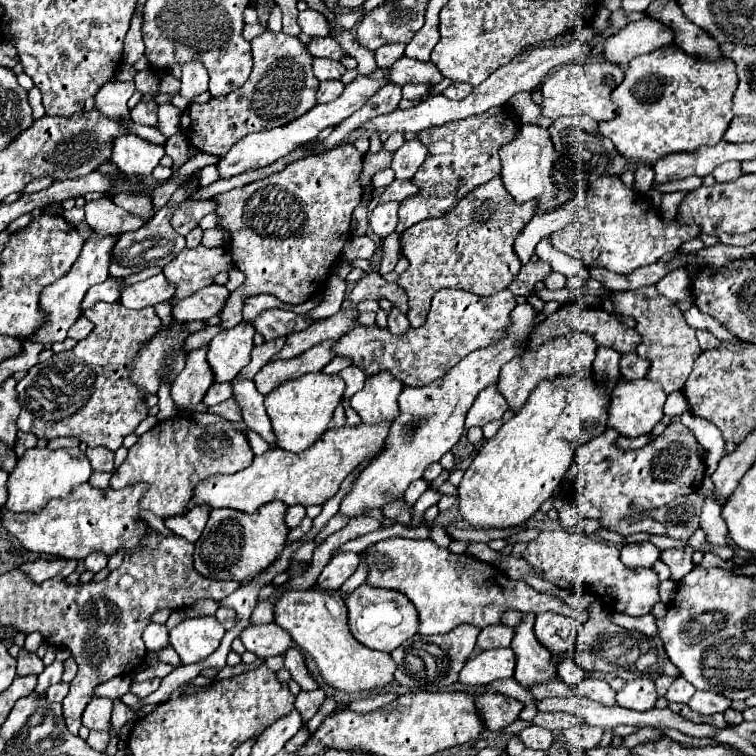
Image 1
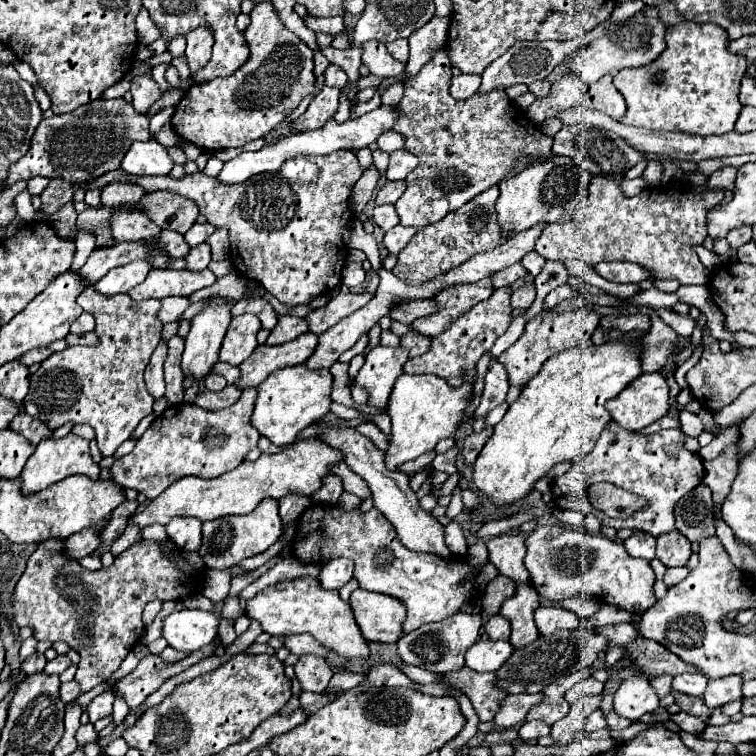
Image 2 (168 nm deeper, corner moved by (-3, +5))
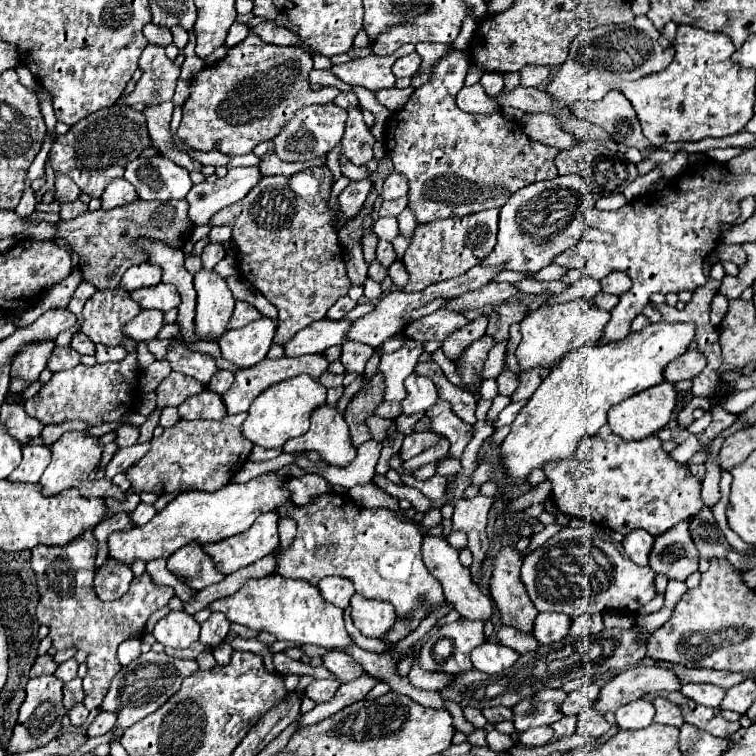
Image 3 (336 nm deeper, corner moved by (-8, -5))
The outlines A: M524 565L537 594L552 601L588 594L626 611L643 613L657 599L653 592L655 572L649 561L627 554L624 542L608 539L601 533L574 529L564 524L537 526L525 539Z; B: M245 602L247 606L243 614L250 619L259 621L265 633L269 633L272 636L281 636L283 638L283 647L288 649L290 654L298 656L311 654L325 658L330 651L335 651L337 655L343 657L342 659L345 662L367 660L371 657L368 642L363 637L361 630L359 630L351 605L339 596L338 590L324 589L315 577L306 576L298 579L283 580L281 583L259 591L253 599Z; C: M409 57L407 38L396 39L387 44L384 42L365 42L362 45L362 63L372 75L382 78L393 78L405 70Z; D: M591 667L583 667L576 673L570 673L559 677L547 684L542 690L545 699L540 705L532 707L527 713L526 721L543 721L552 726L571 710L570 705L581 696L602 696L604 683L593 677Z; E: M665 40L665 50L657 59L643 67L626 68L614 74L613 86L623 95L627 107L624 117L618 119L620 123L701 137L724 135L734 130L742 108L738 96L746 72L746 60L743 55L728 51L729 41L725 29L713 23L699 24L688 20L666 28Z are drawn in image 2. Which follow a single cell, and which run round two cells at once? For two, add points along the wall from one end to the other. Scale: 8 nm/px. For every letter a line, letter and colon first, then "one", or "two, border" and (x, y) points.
A: one
B: two, border (279, 635), (289, 632), (305, 632), (330, 650)
C: two, border (386, 44), (386, 49), (395, 58), (405, 63)
D: two, border (587, 675), (585, 678), (575, 682), (563, 694), (563, 699), (569, 705)
E: one

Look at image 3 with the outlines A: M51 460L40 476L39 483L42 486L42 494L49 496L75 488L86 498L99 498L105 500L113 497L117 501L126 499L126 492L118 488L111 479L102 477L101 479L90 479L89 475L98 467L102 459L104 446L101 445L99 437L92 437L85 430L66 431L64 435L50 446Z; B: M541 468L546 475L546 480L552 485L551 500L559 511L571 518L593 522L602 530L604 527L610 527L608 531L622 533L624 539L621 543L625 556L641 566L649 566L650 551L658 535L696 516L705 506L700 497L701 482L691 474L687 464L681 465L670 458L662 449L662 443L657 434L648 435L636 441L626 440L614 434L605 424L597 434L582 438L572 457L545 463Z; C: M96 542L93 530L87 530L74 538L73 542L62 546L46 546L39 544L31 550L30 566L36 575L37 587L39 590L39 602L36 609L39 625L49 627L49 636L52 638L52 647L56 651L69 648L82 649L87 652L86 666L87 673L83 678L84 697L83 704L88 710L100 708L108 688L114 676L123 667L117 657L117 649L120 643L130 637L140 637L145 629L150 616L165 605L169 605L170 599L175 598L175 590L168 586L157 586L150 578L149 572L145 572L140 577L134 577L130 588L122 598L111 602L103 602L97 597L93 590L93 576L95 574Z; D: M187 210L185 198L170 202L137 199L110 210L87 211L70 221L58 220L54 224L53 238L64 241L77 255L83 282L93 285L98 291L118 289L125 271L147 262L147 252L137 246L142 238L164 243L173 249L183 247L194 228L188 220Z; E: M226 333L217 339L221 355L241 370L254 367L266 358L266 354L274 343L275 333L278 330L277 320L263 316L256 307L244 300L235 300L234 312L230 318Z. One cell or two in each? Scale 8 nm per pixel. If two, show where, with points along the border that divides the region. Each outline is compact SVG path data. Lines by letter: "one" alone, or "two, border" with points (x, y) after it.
A: one
B: two, border (624, 536), (634, 528), (643, 528), (655, 537)
C: one
D: one
E: two, border (263, 316), (238, 328), (227, 330)

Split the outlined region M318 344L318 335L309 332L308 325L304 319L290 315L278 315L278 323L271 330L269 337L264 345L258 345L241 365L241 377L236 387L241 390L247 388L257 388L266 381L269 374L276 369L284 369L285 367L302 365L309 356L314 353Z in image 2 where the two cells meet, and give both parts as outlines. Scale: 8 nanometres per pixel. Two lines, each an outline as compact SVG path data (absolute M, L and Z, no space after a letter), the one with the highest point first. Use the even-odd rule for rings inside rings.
M278 315L278 323L271 330L265 345L277 346L287 343L306 331L308 331L308 325L304 319L290 315Z
M306 331L299 337L277 346L258 345L241 365L241 377L236 387L241 390L257 388L276 369L302 365L314 353L318 335Z

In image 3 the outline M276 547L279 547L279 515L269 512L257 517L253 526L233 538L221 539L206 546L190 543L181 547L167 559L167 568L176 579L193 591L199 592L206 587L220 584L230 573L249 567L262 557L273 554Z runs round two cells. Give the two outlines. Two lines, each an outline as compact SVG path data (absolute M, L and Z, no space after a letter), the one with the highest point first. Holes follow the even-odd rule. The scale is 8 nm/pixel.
M269 512L257 517L253 526L233 538L202 546L224 576L249 567L279 547L279 515Z
M190 543L175 551L167 559L167 568L176 579L196 592L220 584L225 578L214 566L212 558L197 543Z

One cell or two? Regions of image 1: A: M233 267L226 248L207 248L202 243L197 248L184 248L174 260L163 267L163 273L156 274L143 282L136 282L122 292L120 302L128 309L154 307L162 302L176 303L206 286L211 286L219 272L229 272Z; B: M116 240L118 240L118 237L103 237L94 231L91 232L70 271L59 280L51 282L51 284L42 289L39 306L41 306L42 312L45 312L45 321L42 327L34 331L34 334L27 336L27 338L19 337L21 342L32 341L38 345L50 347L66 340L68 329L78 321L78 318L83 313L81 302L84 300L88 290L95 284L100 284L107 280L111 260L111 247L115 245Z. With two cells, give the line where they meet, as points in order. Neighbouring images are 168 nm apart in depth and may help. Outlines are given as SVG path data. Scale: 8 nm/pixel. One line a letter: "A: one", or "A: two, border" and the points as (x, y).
A: two, border (163, 272), (164, 276), (174, 285), (176, 290), (174, 297), (168, 301)
B: one

